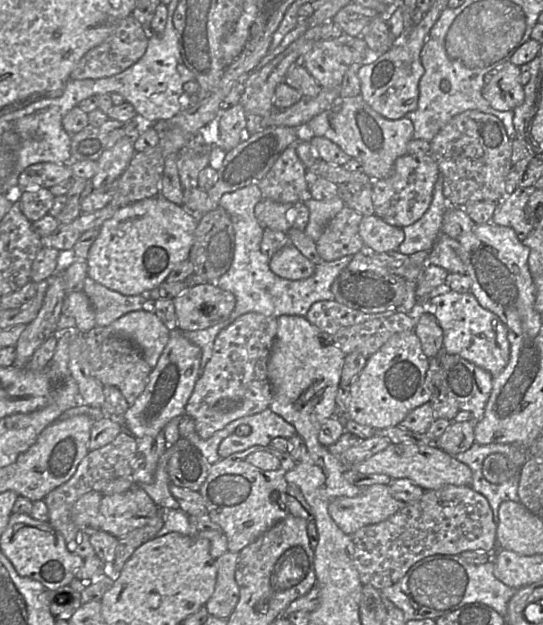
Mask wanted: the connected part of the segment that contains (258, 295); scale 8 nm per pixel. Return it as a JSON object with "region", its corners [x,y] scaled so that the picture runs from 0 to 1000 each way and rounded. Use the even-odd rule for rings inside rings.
{"region":[[[464,294],[435,306],[414,309],[403,322],[403,330],[418,338],[429,358],[433,373],[431,410],[420,434],[394,453],[405,462],[431,470],[435,486],[414,514],[376,528],[335,530],[337,536],[350,547],[368,555],[372,562],[366,602],[389,573],[398,538],[440,506],[457,499],[471,499],[503,509],[512,509],[517,504],[562,507],[576,485],[615,480],[615,472],[610,466],[611,453],[648,418],[650,408],[639,408],[613,418],[593,418],[582,424],[576,440],[564,446],[532,448],[510,442],[497,430],[497,413],[483,405],[479,395],[486,363],[473,352],[468,334],[483,318],[479,301],[473,294]]]}

